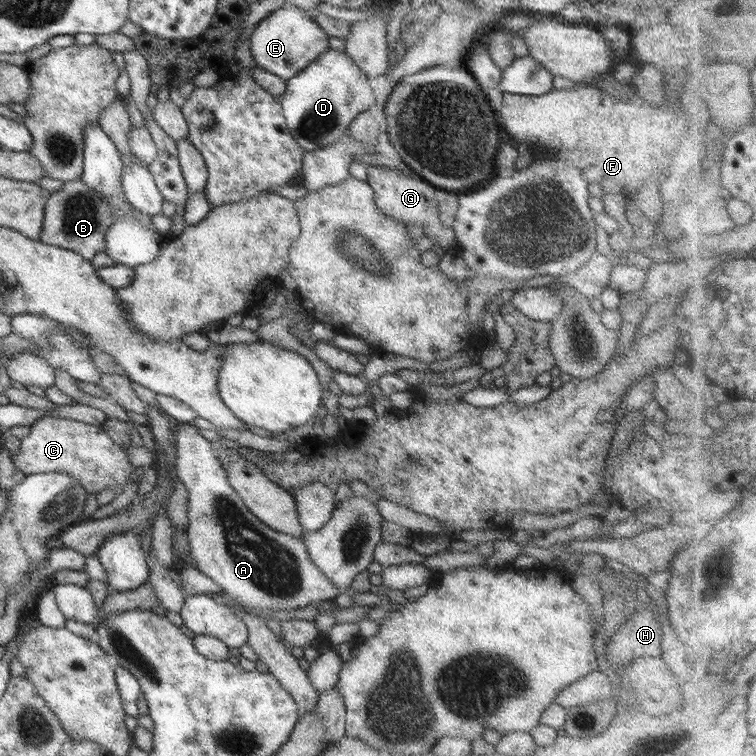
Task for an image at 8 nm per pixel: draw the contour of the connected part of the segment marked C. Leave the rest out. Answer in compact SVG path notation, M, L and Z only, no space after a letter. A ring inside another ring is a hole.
M47 415L31 424L29 435L21 439L17 452L11 454L16 468L25 475L68 473L81 484L80 488L84 488L88 496L98 495L104 490L114 490L118 496L128 488L135 467L126 462L126 457L127 453L110 440L101 426Z

